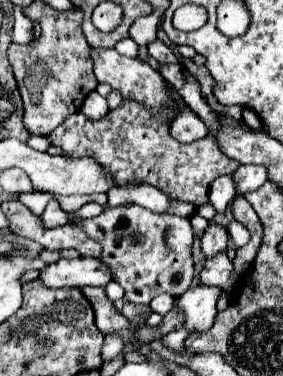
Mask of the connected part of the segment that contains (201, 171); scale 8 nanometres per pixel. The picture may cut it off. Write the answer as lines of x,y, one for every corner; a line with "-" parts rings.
123,101
115,111
101,121
91,121
81,113
71,115
53,133
49,133
53,145
63,149
69,157
93,157
99,161
117,181
127,185
133,179
149,183
167,195
189,201
193,205
207,203
209,183
221,175
231,175
239,163
227,159
213,139
199,139
195,143
179,143
169,135
167,119
153,119
147,109
135,101

